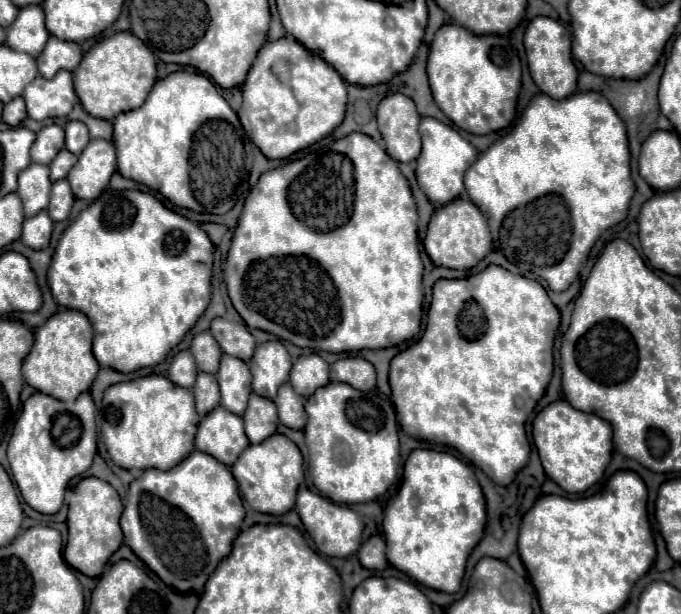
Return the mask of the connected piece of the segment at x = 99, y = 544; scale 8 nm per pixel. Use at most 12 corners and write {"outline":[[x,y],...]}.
{"outline":[[98,477],[66,497],[64,559],[98,577],[122,545],[122,501]]}

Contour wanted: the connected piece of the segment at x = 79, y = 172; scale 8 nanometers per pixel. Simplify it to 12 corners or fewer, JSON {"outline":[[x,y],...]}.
{"outline":[[92,139],[68,173],[78,199],[94,201],[116,171],[114,145]]}

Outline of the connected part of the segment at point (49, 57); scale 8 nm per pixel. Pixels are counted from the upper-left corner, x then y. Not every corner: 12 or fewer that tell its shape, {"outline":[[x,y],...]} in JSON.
{"outline":[[54,35],[36,57],[42,77],[74,71],[82,59],[78,43]]}

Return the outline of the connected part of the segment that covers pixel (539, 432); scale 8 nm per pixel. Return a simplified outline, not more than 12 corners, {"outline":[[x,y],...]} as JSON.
{"outline":[[560,399],[532,423],[546,475],[582,493],[612,457],[612,427]]}

